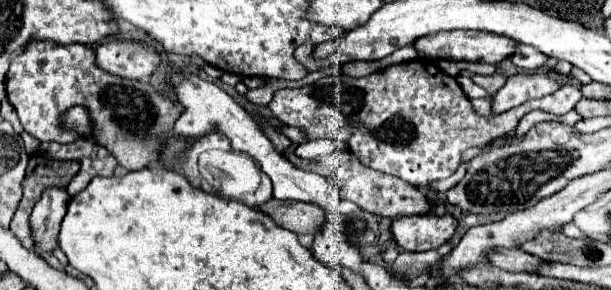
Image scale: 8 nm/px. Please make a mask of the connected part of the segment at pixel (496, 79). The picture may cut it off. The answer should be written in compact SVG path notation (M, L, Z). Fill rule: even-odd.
M492 74L492 76L472 76L472 80L478 84L478 86L482 86L484 90L488 90L490 94L496 94L502 86L504 86L504 82L506 82L506 74Z

